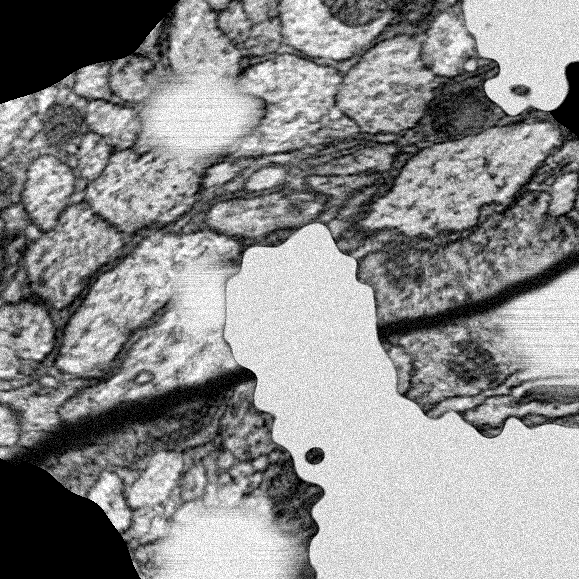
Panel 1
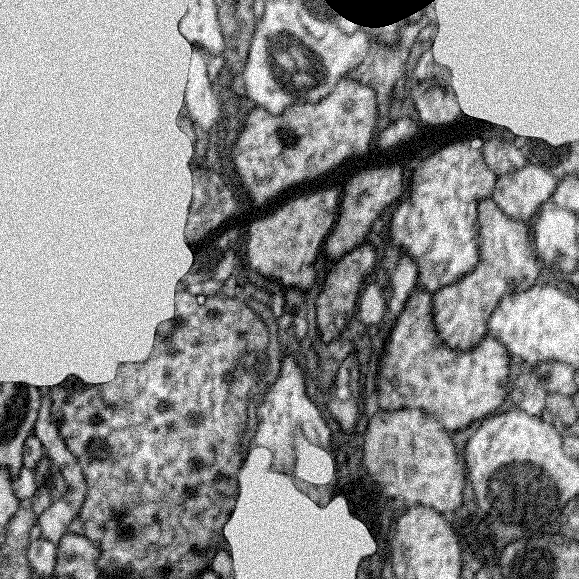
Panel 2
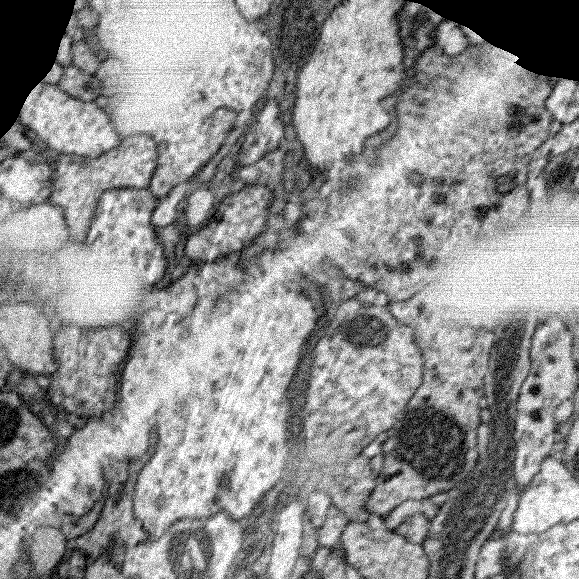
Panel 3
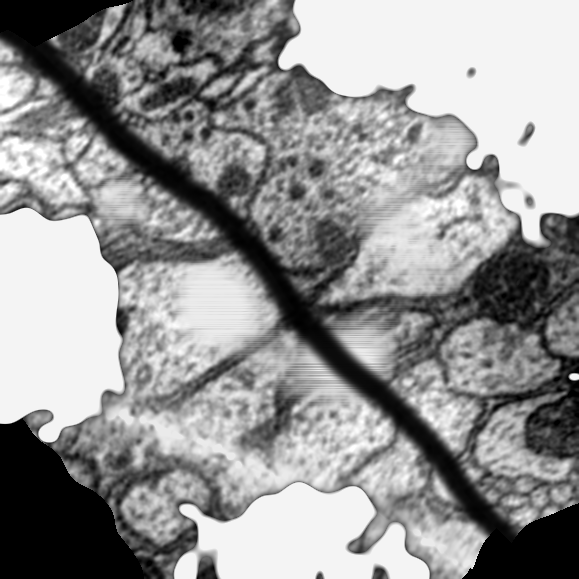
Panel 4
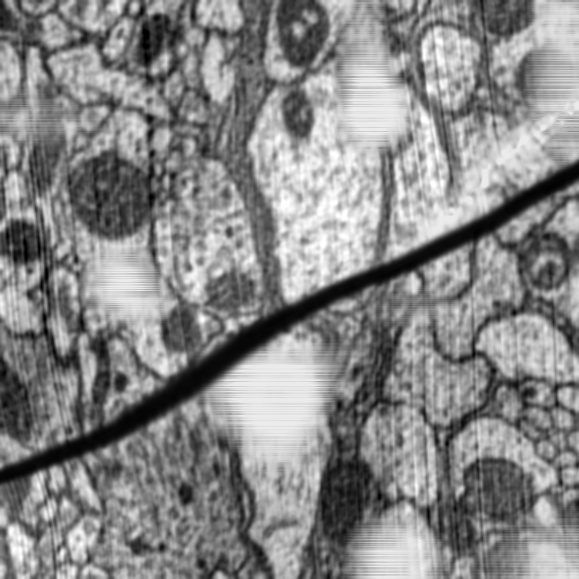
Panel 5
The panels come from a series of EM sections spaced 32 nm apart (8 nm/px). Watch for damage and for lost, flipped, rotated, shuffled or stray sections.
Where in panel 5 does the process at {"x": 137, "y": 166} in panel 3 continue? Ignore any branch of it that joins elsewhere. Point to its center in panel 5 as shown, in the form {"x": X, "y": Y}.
{"x": 496, "y": 282}

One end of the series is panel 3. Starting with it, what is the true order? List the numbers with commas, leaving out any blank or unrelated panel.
3, 2, 1, 4, 5

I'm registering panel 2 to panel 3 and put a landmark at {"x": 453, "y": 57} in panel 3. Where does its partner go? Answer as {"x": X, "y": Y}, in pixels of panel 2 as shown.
{"x": 219, "y": 553}

